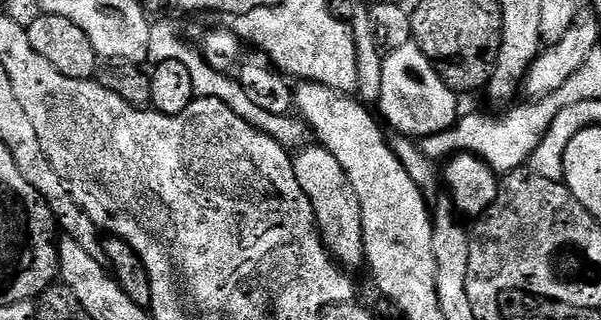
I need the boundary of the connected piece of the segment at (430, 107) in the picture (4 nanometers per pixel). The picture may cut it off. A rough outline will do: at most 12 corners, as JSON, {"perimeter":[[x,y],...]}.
{"perimeter":[[419,47],[384,55],[378,108],[404,137],[450,129],[457,92]]}

